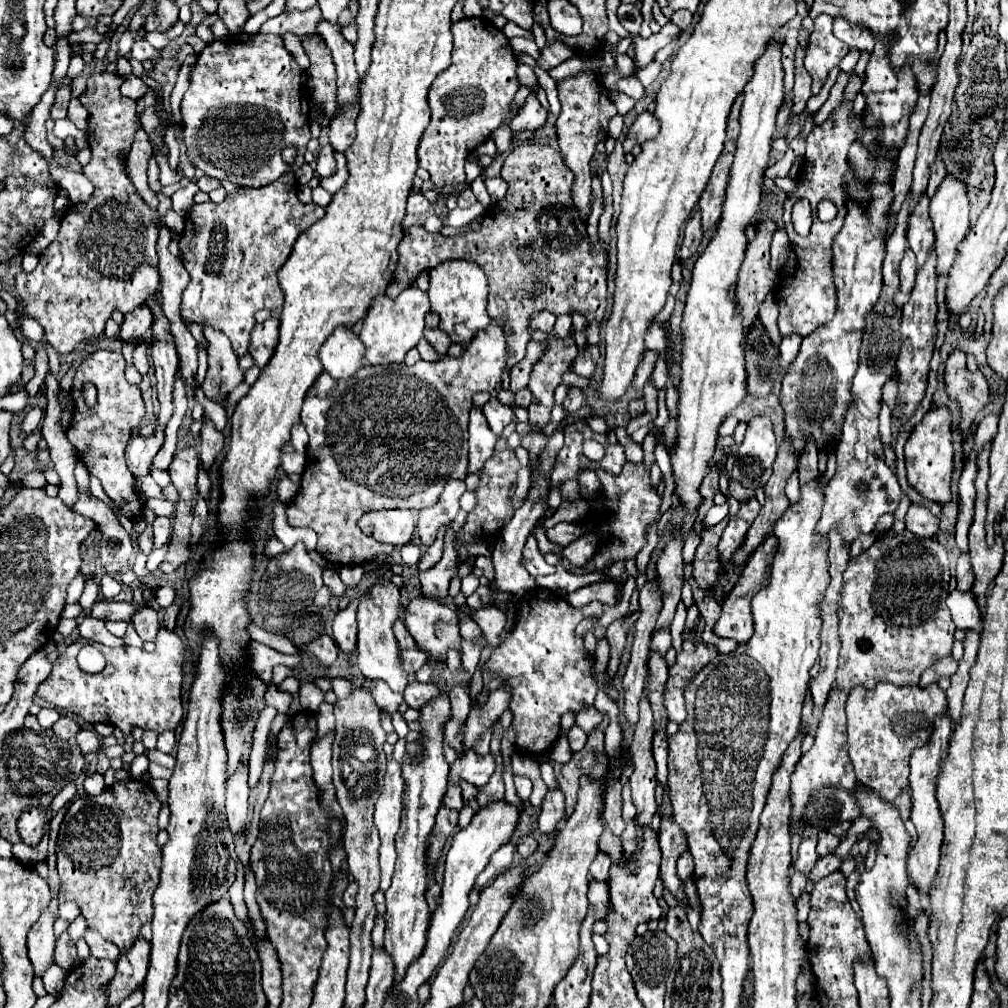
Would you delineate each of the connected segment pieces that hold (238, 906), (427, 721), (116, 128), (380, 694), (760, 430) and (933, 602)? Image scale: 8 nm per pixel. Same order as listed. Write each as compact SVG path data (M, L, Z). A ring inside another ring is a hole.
M237 860L237 876L234 883L231 885L228 896L230 902L234 908L237 917L248 927L249 915L248 909L244 901L243 890L244 890L244 870L240 860Z
M441 692L439 698L431 700L427 706L421 708L421 726L423 738L419 740L425 748L423 762L413 762L403 770L405 792L403 792L403 812L401 812L401 828L395 836L397 846L397 864L393 874L393 884L385 892L387 898L387 928L385 928L385 950L391 954L395 962L395 982L403 978L407 966L423 954L425 932L429 926L429 906L425 902L425 890L429 886L427 870L425 870L425 856L427 856L427 840L429 832L435 824L435 814L441 806L441 800L447 790L447 774L449 766L443 756L443 722L451 716L449 696Z
M91 72L87 78L87 94L81 96L81 104L89 110L87 124L87 144L93 152L91 162L83 166L83 174L93 182L95 192L83 204L71 206L63 220L57 238L43 250L39 258L39 266L27 274L17 274L17 294L23 300L23 312L35 318L43 330L47 340L59 352L59 356L67 356L79 342L93 340L103 334L105 322L113 310L121 310L127 314L129 310L141 306L159 286L159 258L157 258L157 238L159 238L159 214L147 206L141 194L135 190L133 182L127 176L127 154L131 150L135 132L139 130L137 104L131 98L121 96L119 88L123 84L123 76L115 72Z
M365 680L363 686L365 686L365 690L369 690L369 694L373 694L373 700L375 700L375 704L379 706L379 710L381 710L381 712L387 712L389 716L393 716L393 712L397 712L399 704L403 702L403 694L395 694L395 692L393 692L385 682L381 682L381 680L377 680L377 682Z
M757 416L757 418L749 420L745 440L739 446L739 456L755 458L763 464L765 472L761 474L761 478L755 480L755 486L763 486L769 480L775 454L777 454L777 442L775 442L771 420L767 416Z
M889 530L883 534L867 552L849 560L847 570L843 572L843 598L839 604L839 638L843 642L839 654L839 668L837 680L829 692L829 698L823 708L823 716L819 720L819 728L815 734L815 742L809 752L805 752L795 772L791 774L791 802L793 802L793 818L797 826L809 826L803 822L805 806L811 802L809 794L815 788L825 786L839 786L839 788L853 788L855 786L855 770L847 754L847 720L845 720L845 702L853 686L873 688L879 682L889 682L896 686L917 684L921 672L927 666L933 666L939 658L951 654L953 646L953 632L955 624L951 620L949 608L945 598L949 596L949 558L945 546L941 546L935 538L915 538L909 530L895 534Z

